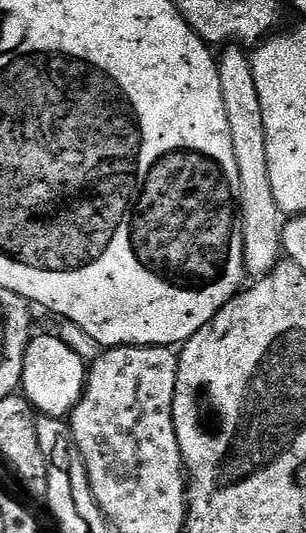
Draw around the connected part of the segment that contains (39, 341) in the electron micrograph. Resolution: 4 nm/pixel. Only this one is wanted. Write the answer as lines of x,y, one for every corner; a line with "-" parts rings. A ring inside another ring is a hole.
54,334
34,335
25,348
21,388
29,403
43,416
68,417
79,402
81,391
85,388
86,361
81,360

